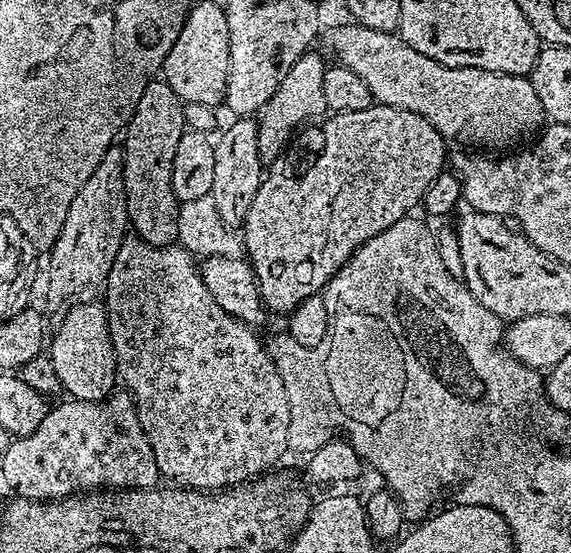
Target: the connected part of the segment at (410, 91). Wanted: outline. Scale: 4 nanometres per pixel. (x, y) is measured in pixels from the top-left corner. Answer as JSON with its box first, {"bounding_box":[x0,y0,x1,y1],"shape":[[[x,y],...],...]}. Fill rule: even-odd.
{"bounding_box":[319,23,545,145],"shape":[[[348,23],[349,25],[333,25],[320,32],[319,43],[322,44],[324,52],[329,51],[335,55],[334,60],[343,66],[348,67],[349,70],[354,71],[355,75],[359,75],[366,83],[367,87],[371,88],[371,93],[374,100],[378,104],[387,106],[399,107],[401,110],[412,111],[416,114],[422,115],[446,140],[455,140],[459,143],[467,143],[469,145],[505,145],[531,131],[536,132],[545,121],[545,112],[542,111],[542,104],[539,100],[539,95],[535,92],[535,87],[532,80],[528,76],[511,76],[503,75],[502,73],[483,71],[482,68],[451,68],[439,63],[435,59],[430,59],[427,55],[422,55],[413,47],[406,43],[400,37],[400,34],[389,33],[383,31],[372,30],[371,28],[363,27],[356,23]]]}

